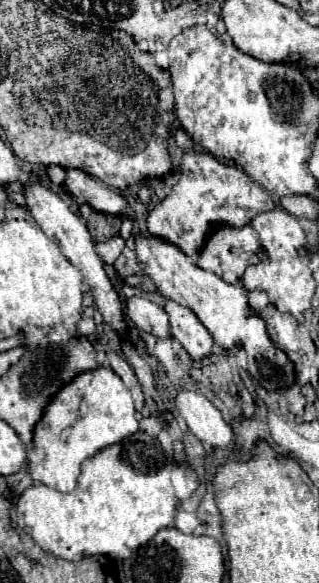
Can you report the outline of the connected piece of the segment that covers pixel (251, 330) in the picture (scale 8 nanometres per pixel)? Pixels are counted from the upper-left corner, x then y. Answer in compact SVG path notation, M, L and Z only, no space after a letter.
M137 237L135 253L141 269L155 281L157 291L165 299L171 299L191 309L221 349L233 349L237 345L245 349L251 377L259 379L259 365L257 365L259 361L289 361L287 355L273 345L271 337L267 335L263 317L259 317L255 309L249 305L247 291L243 289L241 283L231 285L225 283L215 273L199 269L193 261L187 261L187 255L179 247L157 237Z

